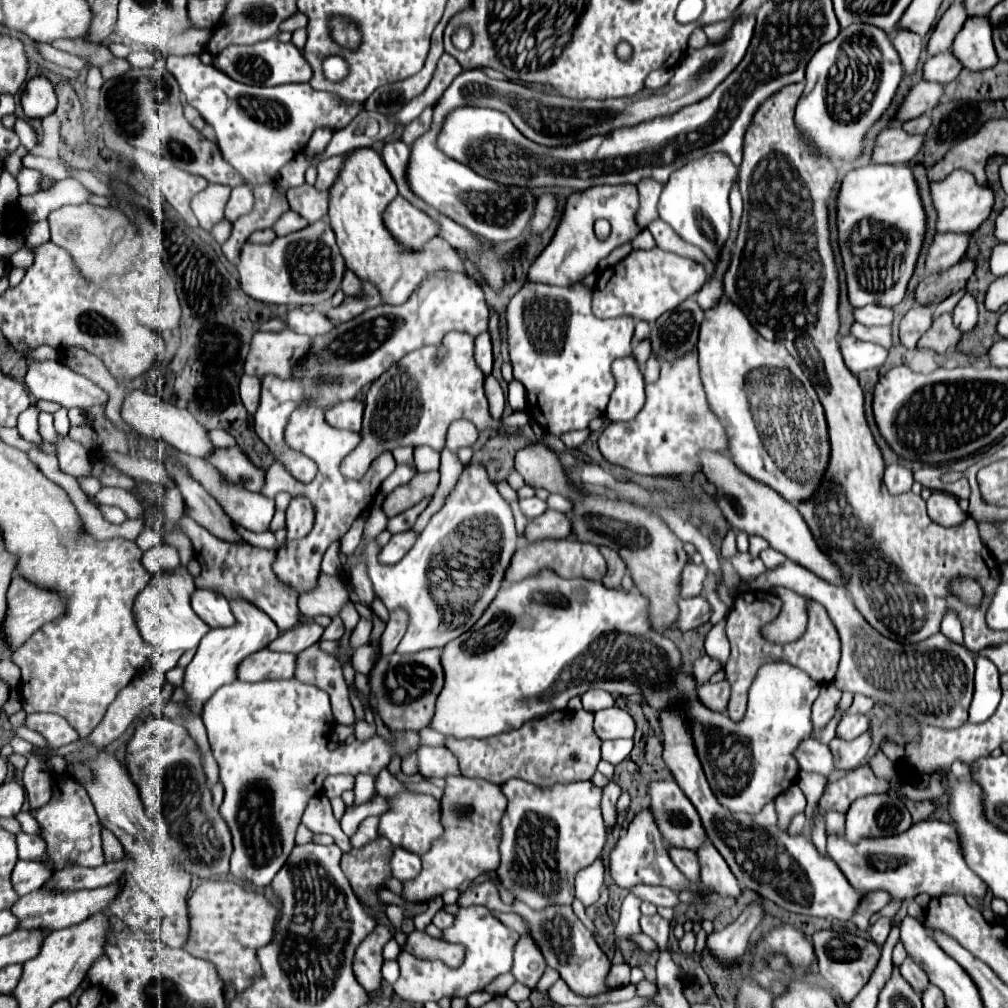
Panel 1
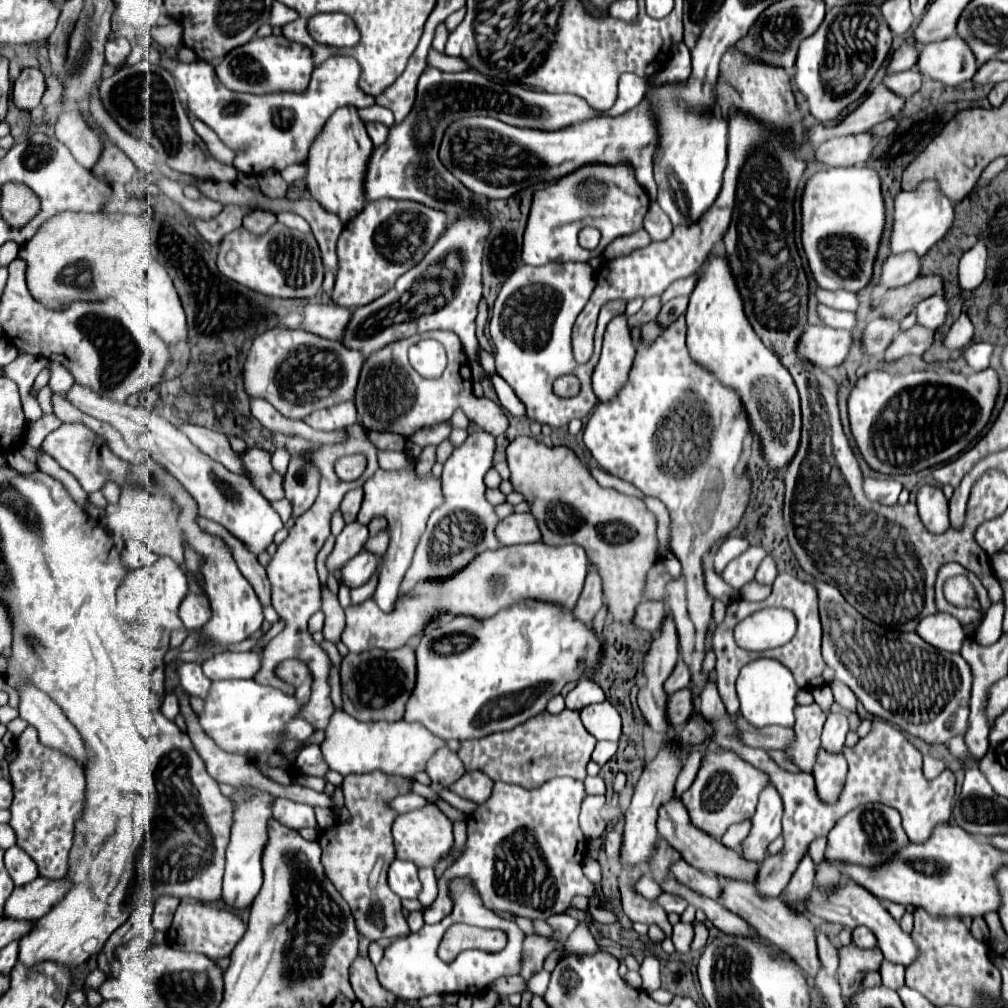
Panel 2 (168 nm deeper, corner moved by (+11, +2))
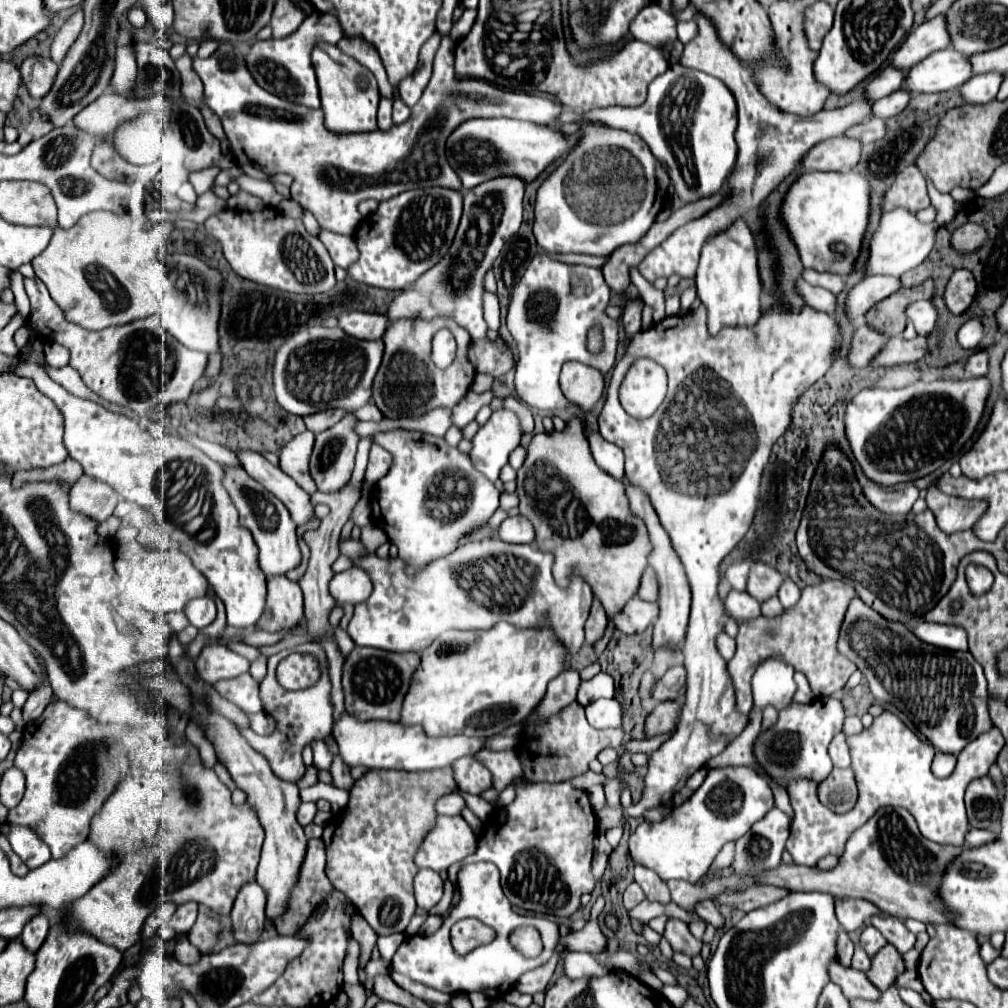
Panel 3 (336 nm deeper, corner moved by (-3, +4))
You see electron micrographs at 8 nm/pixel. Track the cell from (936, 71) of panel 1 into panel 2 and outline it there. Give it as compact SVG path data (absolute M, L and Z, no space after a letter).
M909 68L909 72L891 72L891 74L887 74L883 84L889 90L897 92L899 96L909 98L909 96L913 96L915 92L921 90L923 76L921 76L921 72L917 72L917 68Z

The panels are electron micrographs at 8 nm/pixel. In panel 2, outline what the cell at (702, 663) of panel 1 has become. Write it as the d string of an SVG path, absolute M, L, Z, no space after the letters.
M679 660L677 666L675 666L675 670L673 670L673 674L671 674L669 680L665 682L665 690L667 690L669 694L673 694L673 692L677 692L677 690L681 690L681 688L687 688L689 684L691 684L689 668L685 668L685 662Z

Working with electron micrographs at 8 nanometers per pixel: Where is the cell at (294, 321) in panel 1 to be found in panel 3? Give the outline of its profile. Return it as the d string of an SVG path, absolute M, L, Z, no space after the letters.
M343 312L339 316L339 326L359 340L379 340L387 330L387 316L369 314L369 312Z

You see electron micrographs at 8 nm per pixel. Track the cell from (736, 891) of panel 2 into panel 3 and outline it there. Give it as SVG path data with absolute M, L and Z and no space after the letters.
M833 960L831 968L829 968L829 974L831 974L831 982L835 982L837 986L841 986L843 994L853 1000L853 998L863 998L863 1000L875 1000L879 998L879 990L869 982L867 974L865 972L859 972L855 968L843 968L839 964L839 960Z

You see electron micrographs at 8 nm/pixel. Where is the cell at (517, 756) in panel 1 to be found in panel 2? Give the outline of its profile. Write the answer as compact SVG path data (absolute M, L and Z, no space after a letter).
M565 708L561 714L541 712L507 732L495 732L479 740L463 740L457 756L465 764L467 772L483 772L491 780L519 784L523 788L539 788L543 782L555 776L571 776L585 780L587 762L595 748L595 738L581 724L579 712Z

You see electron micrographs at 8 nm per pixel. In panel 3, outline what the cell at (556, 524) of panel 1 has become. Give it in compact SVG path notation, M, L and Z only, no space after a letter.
M511 516L511 518L507 518L499 526L497 534L499 534L499 538L503 542L511 542L511 544L533 544L533 540L535 540L533 526L523 516Z

